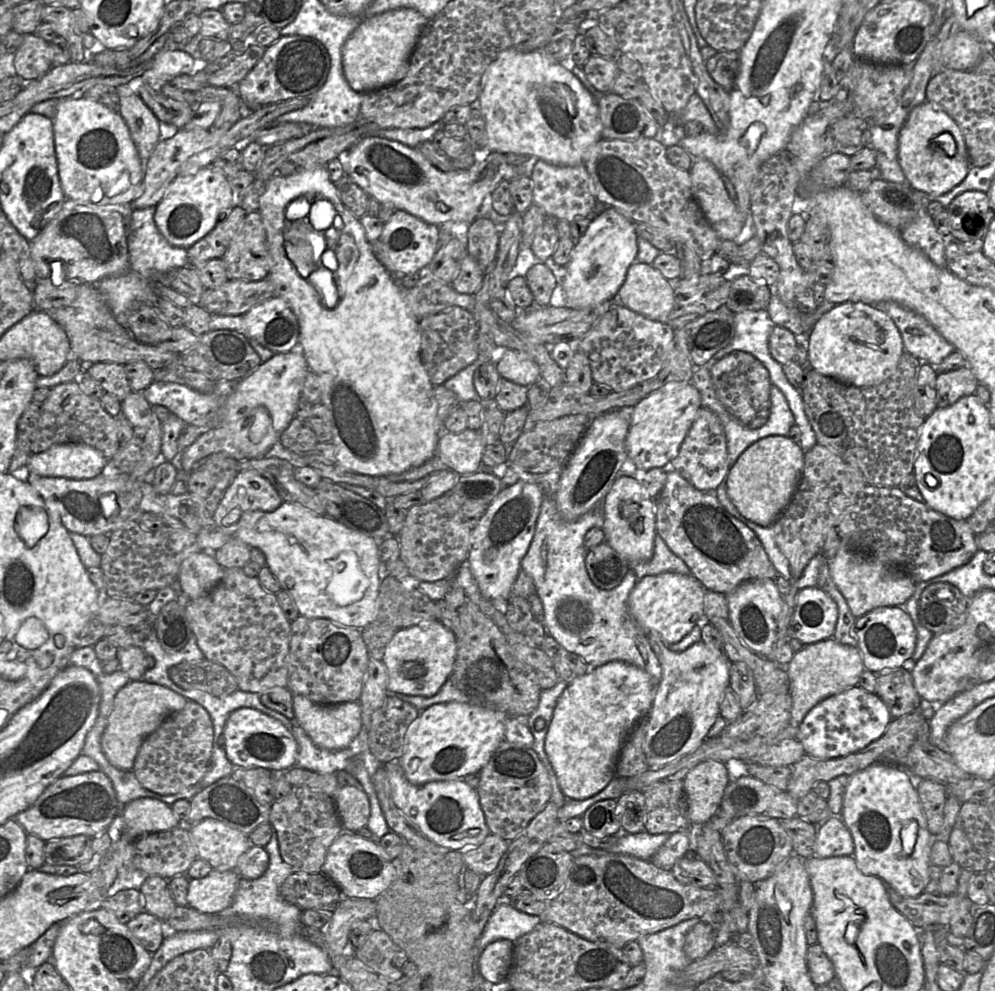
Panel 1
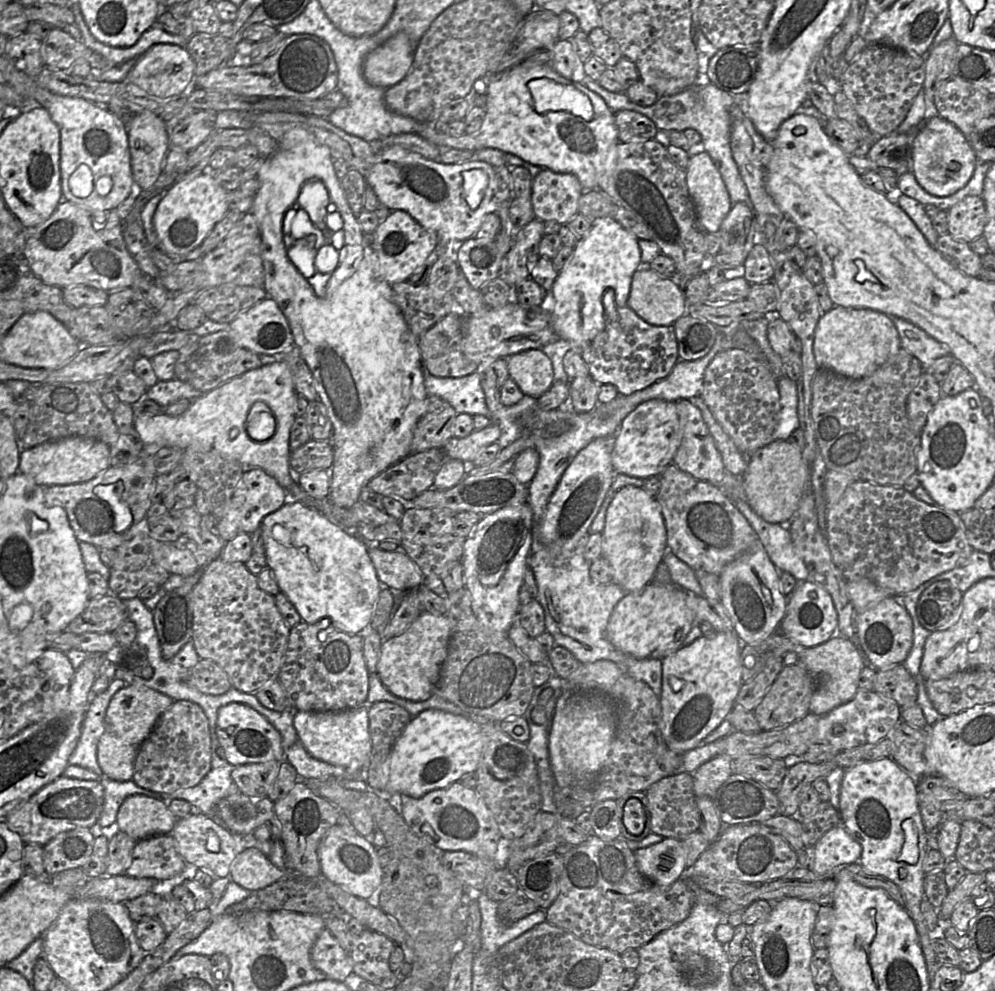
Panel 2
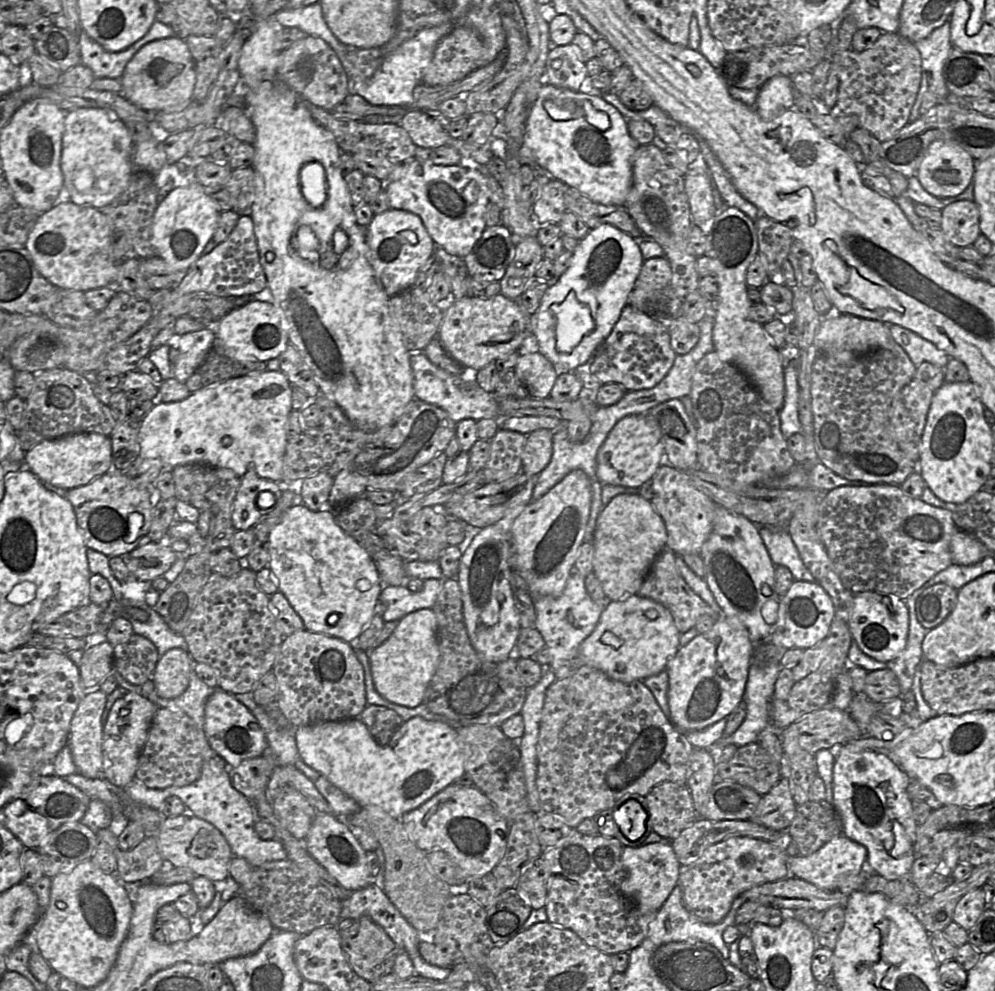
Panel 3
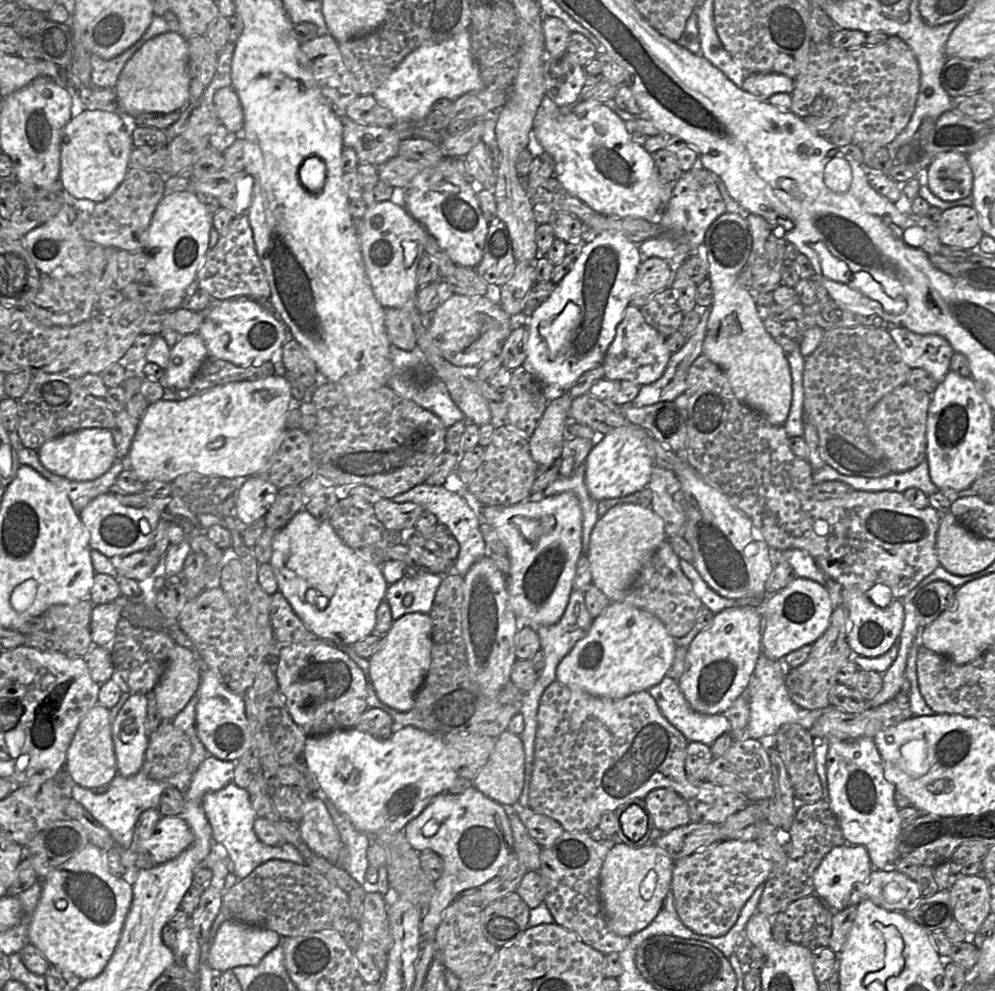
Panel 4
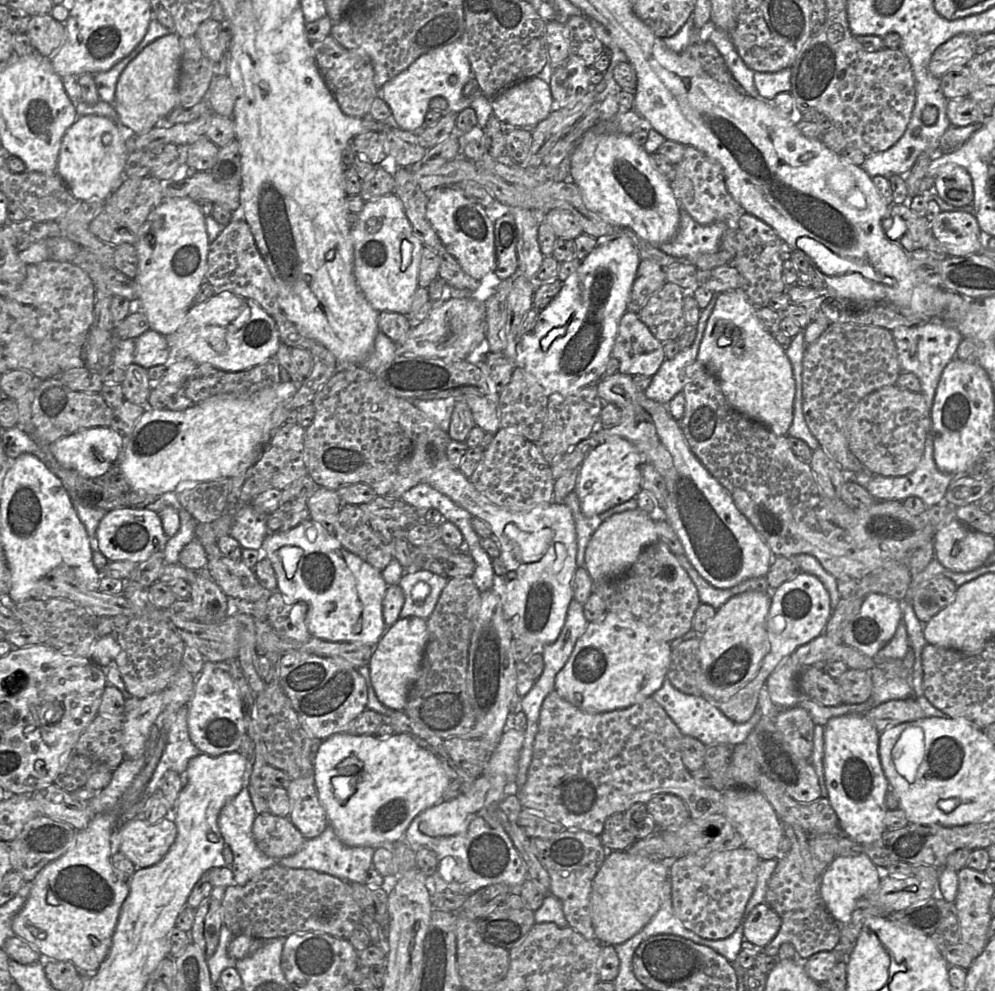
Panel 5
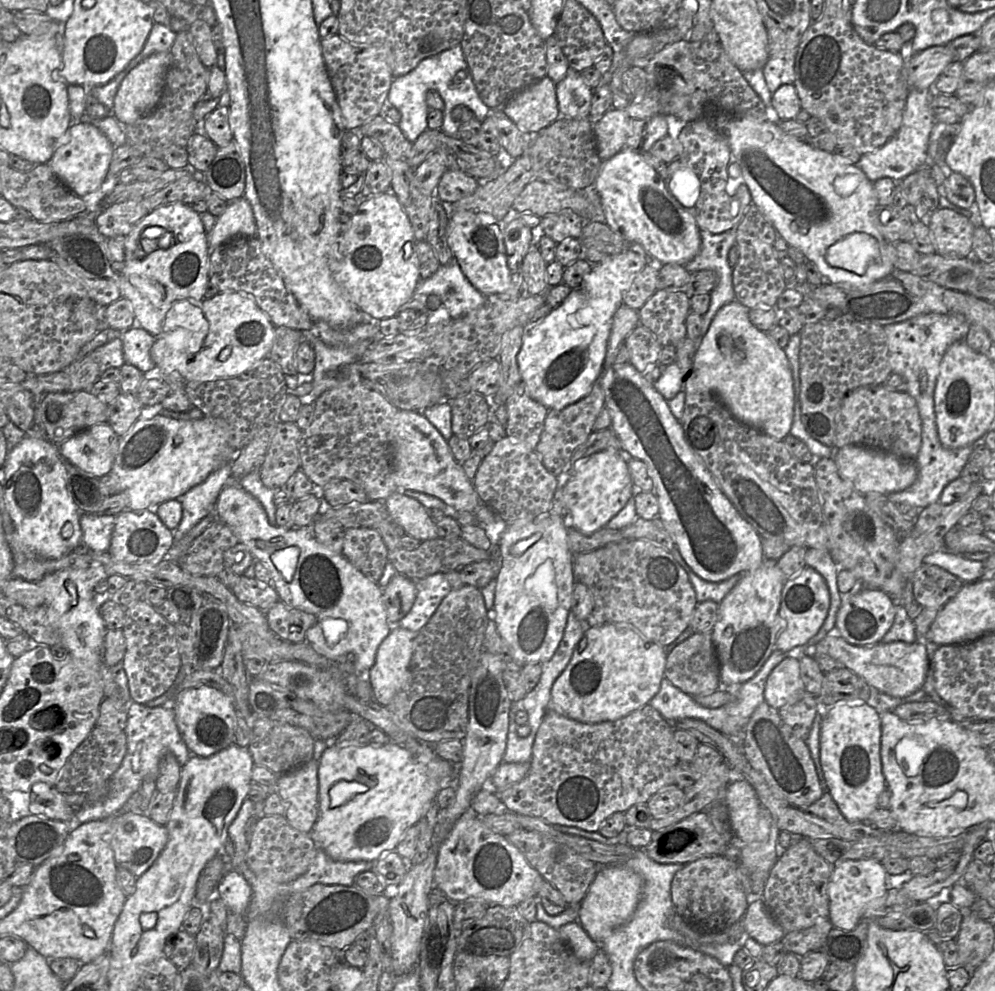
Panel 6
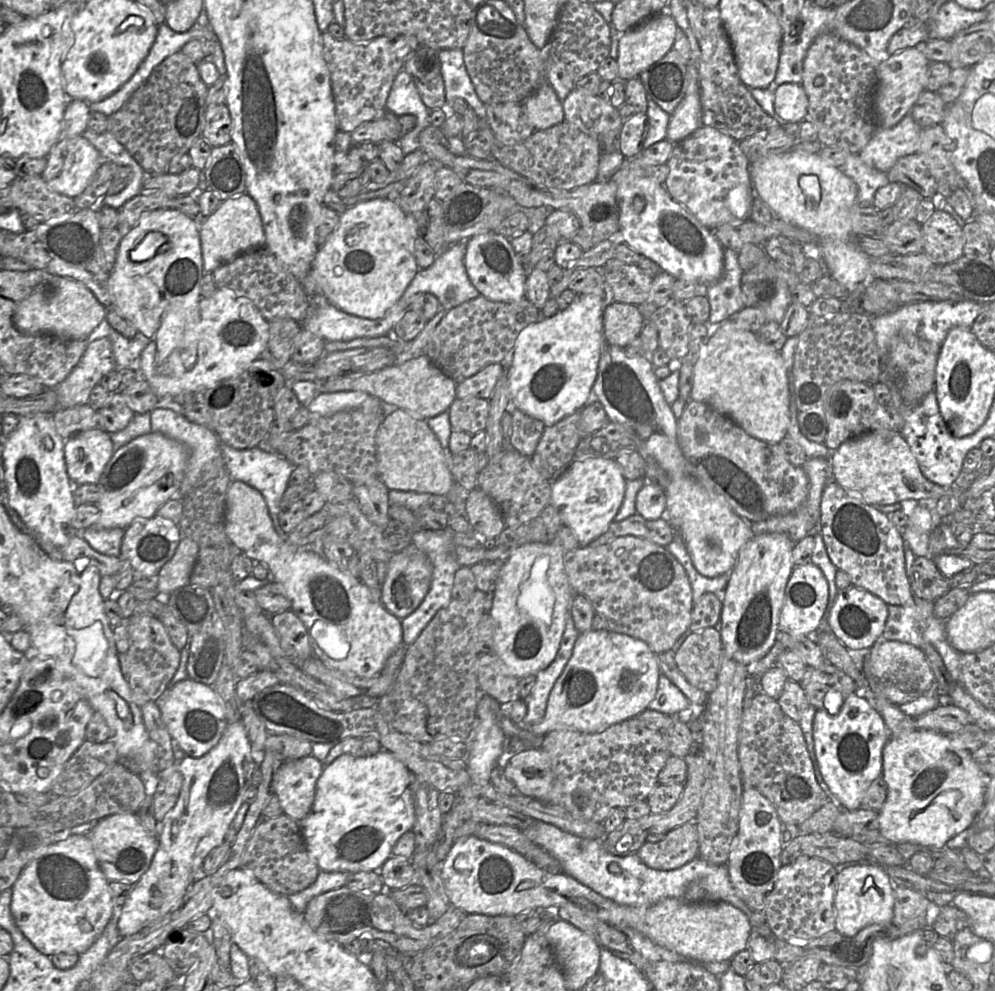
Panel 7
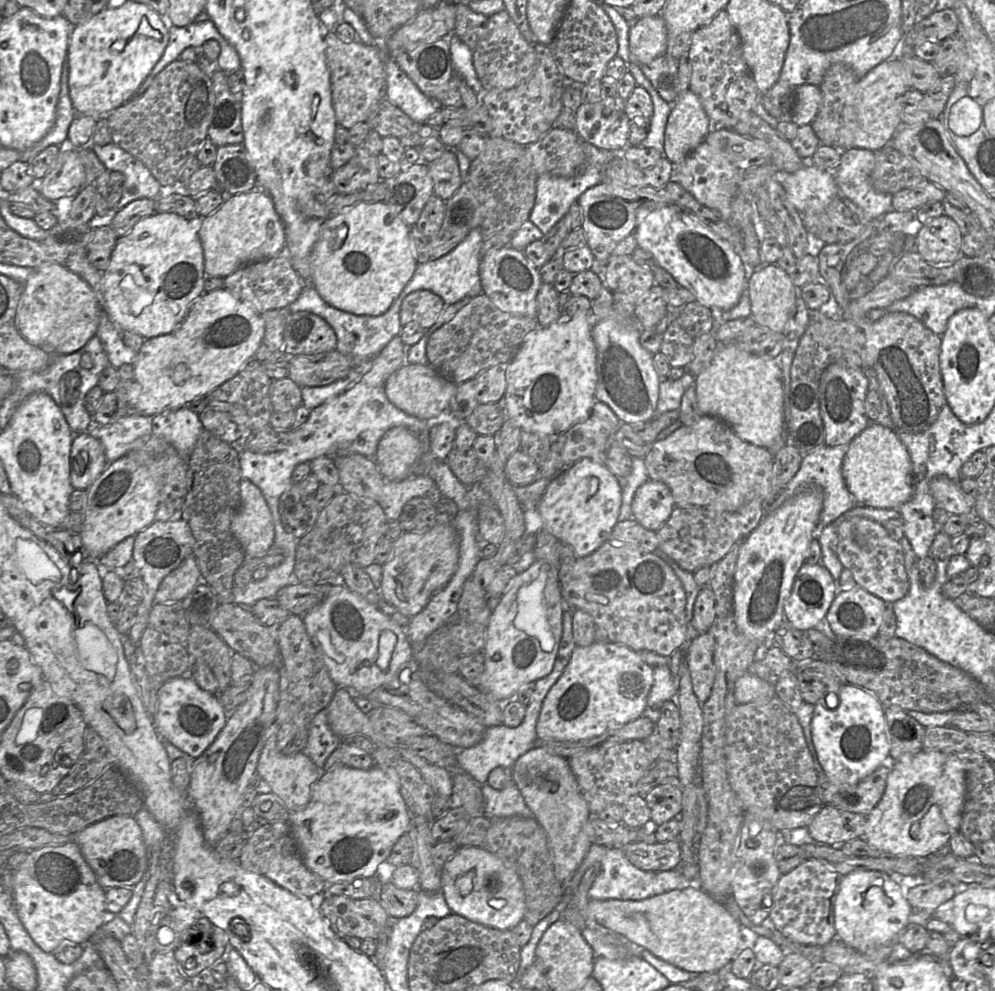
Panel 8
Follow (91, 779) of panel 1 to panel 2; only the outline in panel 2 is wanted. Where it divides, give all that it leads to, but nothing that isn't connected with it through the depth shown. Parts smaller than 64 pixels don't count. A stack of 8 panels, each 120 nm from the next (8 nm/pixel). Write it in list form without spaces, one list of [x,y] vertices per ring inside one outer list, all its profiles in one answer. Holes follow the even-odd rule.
[[[60,776],[47,784],[4,819],[25,844],[44,846],[59,833],[78,828],[92,828],[102,812],[104,789],[99,780],[79,780]]]

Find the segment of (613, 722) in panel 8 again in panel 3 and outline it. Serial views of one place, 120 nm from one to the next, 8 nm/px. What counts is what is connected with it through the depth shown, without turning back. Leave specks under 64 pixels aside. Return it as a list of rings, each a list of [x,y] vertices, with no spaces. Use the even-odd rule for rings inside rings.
[[[638,594],[612,600],[602,611],[595,629],[579,646],[578,664],[562,665],[555,675],[557,679],[564,678],[575,667],[587,665],[601,670],[614,680],[643,680],[665,671],[667,663],[680,648],[680,635],[672,615],[660,603]]]

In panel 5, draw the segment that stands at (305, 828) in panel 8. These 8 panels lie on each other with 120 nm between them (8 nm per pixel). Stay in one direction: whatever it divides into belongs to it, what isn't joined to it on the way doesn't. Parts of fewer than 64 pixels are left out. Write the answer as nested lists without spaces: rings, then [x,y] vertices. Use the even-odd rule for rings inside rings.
[[[346,732],[335,734],[322,741],[318,748],[313,766],[314,783],[317,795],[321,805],[326,812],[328,825],[333,828],[339,840],[344,845],[349,847],[372,847],[373,849],[376,849],[378,847],[384,846],[391,849],[391,845],[399,840],[403,840],[408,826],[416,816],[442,800],[444,791],[451,781],[450,777],[436,756],[429,750],[419,746],[410,735],[404,733],[393,733],[392,735],[385,738],[380,738],[375,735],[358,736]]]

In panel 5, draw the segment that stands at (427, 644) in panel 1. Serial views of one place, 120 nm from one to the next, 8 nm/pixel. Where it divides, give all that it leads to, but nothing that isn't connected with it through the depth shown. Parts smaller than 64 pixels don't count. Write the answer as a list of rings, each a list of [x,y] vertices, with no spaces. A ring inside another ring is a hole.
[[[407,617],[398,619],[385,629],[375,645],[368,664],[369,675],[377,699],[386,708],[394,711],[405,708],[409,689],[420,675],[427,639],[427,621],[418,617]]]

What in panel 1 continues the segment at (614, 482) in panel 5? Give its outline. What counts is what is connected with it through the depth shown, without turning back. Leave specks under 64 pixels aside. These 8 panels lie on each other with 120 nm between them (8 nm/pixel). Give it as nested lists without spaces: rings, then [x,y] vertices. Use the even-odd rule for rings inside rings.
[[[673,381],[642,398],[632,409],[626,436],[628,460],[636,469],[668,468],[679,453],[689,429],[702,408],[699,391],[691,382]]]

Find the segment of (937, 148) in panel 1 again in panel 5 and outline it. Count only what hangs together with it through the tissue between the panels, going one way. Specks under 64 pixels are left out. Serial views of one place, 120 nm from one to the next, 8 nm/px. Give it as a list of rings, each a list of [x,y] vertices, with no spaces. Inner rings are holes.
[[[953,163],[941,167],[941,172],[935,177],[934,191],[949,205],[964,206],[974,200],[971,176],[965,168]]]

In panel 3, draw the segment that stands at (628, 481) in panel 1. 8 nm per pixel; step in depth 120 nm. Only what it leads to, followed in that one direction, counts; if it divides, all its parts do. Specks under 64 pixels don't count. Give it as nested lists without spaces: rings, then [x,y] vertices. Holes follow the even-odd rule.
[[[629,493],[618,494],[612,498],[599,513],[593,539],[593,572],[601,582],[606,597],[610,600],[621,600],[637,594],[656,557],[666,548],[666,541],[665,523],[651,501],[639,494]]]

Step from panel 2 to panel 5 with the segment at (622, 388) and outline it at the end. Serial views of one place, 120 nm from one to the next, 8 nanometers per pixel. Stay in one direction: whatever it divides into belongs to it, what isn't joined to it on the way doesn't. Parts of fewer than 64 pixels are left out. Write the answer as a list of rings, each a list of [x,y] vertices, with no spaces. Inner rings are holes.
[[[627,310],[620,319],[611,356],[619,361],[619,371],[623,374],[654,376],[665,360],[663,343],[657,340],[636,312]]]

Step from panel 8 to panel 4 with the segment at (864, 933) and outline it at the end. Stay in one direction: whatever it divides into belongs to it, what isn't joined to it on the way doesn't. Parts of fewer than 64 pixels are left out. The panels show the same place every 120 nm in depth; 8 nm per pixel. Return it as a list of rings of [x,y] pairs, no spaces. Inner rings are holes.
[[[848,843],[836,846],[824,857],[814,873],[814,894],[818,895],[832,911],[841,911],[849,906],[849,897],[855,885],[864,882],[873,869],[865,847]]]

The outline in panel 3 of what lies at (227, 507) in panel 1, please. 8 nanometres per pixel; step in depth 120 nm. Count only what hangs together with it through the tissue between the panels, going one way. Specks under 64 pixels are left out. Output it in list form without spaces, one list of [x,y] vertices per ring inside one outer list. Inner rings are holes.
[[[250,470],[241,477],[241,484],[235,496],[232,522],[236,530],[253,528],[258,520],[274,508],[259,508],[256,499],[260,492],[272,492],[276,501],[282,495],[279,483],[259,476],[255,471]]]

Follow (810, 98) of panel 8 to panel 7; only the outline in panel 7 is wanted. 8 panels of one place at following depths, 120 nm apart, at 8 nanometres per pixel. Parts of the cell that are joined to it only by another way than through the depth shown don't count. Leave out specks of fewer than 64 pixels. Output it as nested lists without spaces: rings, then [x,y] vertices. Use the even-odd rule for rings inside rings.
[[[784,83],[775,91],[775,112],[785,121],[800,123],[808,113],[808,97],[801,84]]]

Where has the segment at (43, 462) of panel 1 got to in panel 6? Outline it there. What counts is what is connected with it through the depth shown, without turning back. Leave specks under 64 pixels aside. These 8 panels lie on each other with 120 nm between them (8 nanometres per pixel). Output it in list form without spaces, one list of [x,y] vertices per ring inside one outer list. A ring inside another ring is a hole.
[[[98,423],[61,443],[59,450],[72,465],[102,477],[111,471],[119,438],[108,423]]]

